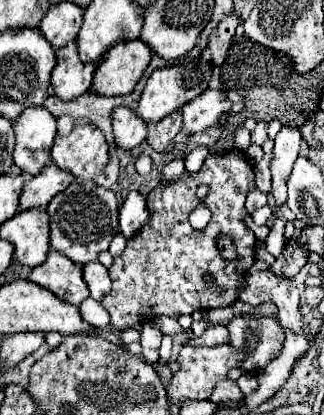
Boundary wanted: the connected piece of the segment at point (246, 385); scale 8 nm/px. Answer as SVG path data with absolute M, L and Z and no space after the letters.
M243 374L239 380L237 380L239 388L243 394L251 394L259 388L259 382L257 382L257 374Z

